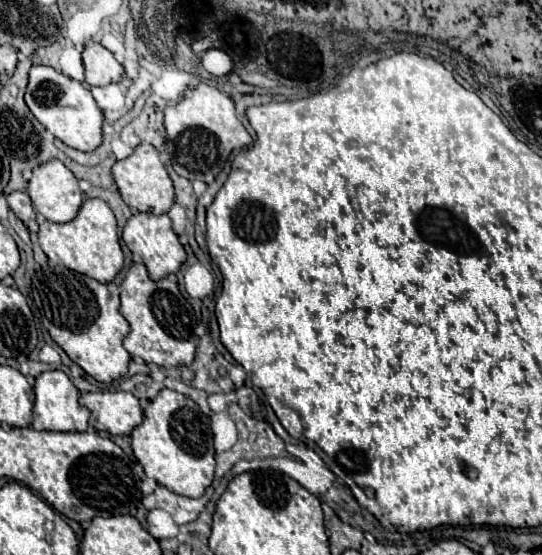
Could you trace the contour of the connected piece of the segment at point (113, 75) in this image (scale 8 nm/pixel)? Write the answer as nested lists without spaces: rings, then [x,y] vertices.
[[[89,42],[83,50],[83,66],[85,66],[85,82],[89,86],[107,86],[111,82],[121,82],[123,66],[117,62],[115,54],[105,46]]]

